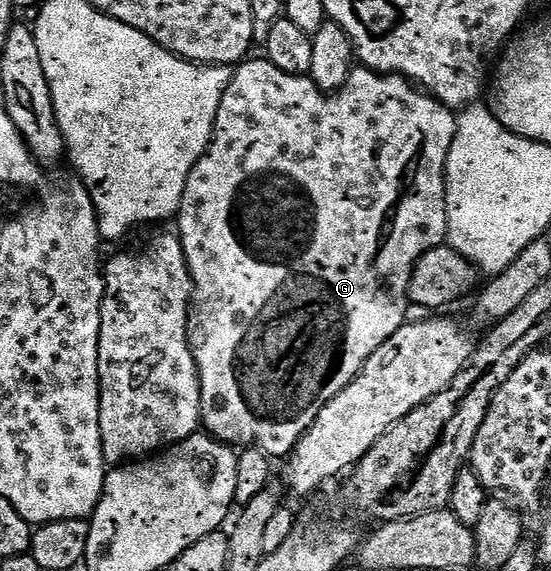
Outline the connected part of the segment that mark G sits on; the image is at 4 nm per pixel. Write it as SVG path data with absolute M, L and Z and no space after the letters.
M267 58L252 59L245 59L233 71L230 86L226 86L226 94L222 94L222 102L218 106L216 125L212 128L212 142L208 145L208 151L204 153L204 157L194 166L194 170L190 170L190 178L186 178L186 190L182 194L178 213L178 221L180 220L178 235L186 254L188 269L192 275L192 299L188 309L188 341L190 342L190 350L194 354L196 369L200 372L200 422L203 431L229 446L237 446L236 444L240 443L244 446L255 446L261 448L270 457L279 458L280 456L280 458L284 458L295 448L302 438L302 434L306 434L309 426L316 421L322 408L326 406L327 402L330 402L330 398L334 398L334 394L341 392L360 373L361 366L369 360L371 354L374 354L374 350L378 350L379 346L382 346L382 343L390 338L390 334L397 332L406 323L410 307L408 292L412 267L427 252L441 247L448 239L444 171L446 170L452 139L456 133L458 116L453 109L447 108L445 104L439 104L433 96L421 90L413 81L405 80L404 77L395 74L385 74L376 72L372 68L356 66L353 67L346 86L342 86L336 92L329 94L320 89L308 76L286 74L286 70L278 70L278 66L274 66Z

